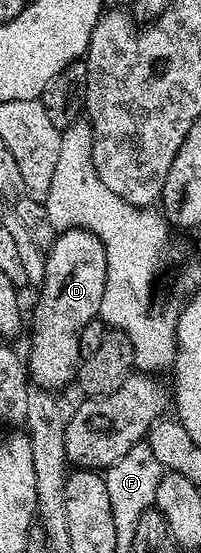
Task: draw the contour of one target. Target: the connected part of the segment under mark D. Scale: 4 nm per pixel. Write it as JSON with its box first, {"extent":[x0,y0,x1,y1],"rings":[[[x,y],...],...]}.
{"extent":[27,228,107,390],"rings":[[[66,228],[45,257],[41,297],[33,308],[33,341],[29,344],[27,372],[39,388],[58,390],[74,383],[83,359],[79,334],[87,322],[98,319],[99,302],[107,286],[107,250],[95,234],[82,228]]]}

